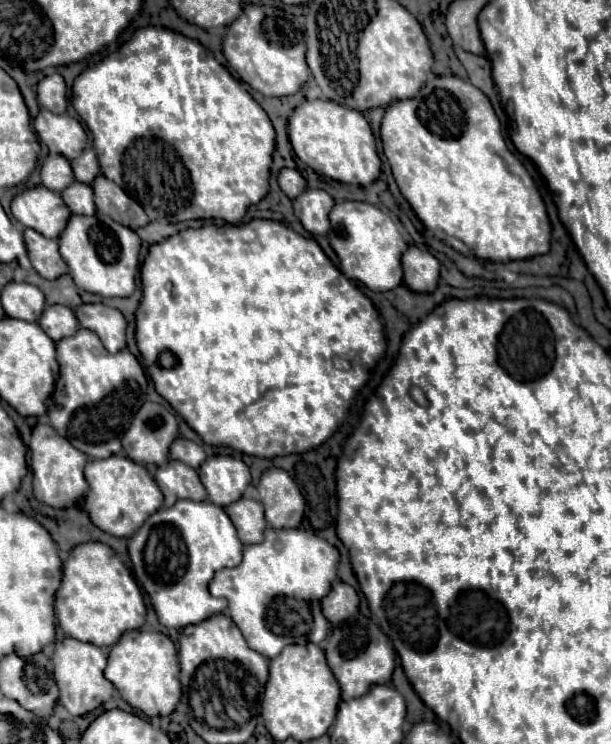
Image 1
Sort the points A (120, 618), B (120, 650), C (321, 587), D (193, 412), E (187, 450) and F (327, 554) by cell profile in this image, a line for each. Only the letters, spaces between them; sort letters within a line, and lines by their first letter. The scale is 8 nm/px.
A
B
C F
D
E

